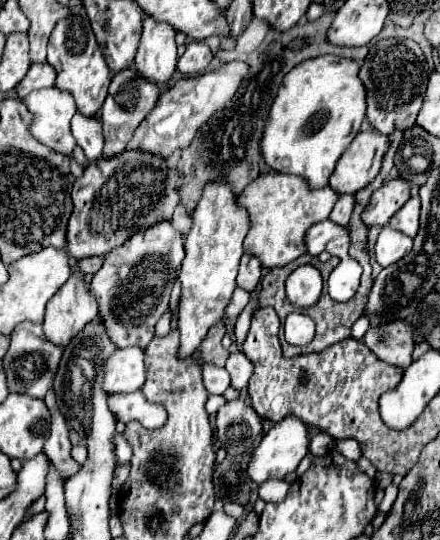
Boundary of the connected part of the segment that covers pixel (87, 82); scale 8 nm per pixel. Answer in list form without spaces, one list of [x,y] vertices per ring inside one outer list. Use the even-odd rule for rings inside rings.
[[[63,18],[61,22],[57,22],[57,26],[49,38],[47,62],[53,64],[57,70],[55,86],[73,94],[77,110],[81,114],[95,116],[97,110],[103,106],[103,100],[107,98],[111,70],[107,68],[107,62],[101,54],[101,48],[97,46],[95,34],[93,34],[87,18],[79,18],[79,20],[77,18]]]

